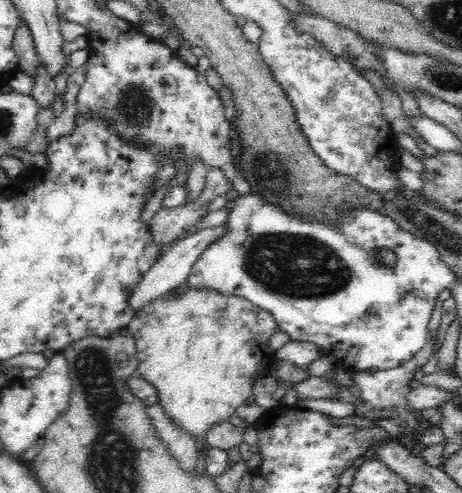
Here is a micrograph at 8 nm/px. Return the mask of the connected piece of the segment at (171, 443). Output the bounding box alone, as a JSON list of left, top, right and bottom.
[147,404,199,473]

